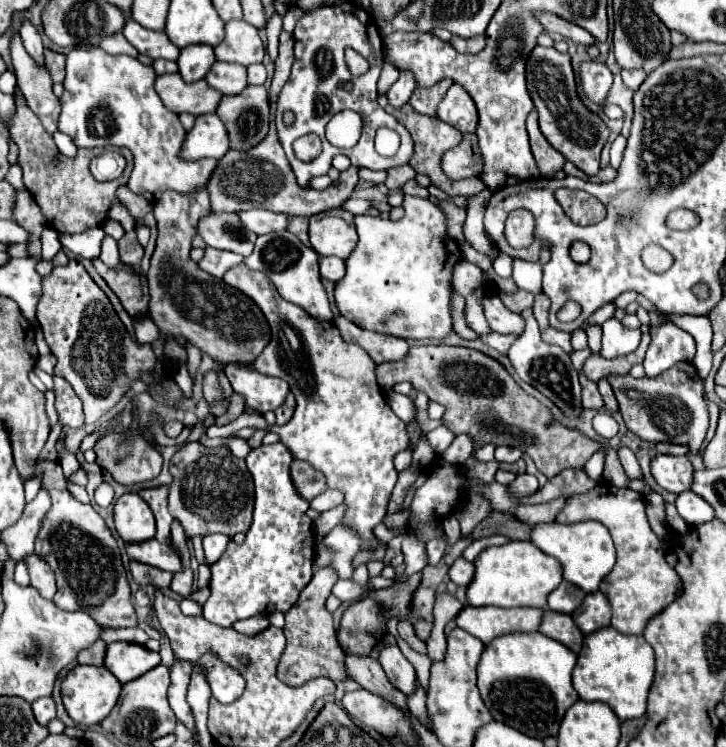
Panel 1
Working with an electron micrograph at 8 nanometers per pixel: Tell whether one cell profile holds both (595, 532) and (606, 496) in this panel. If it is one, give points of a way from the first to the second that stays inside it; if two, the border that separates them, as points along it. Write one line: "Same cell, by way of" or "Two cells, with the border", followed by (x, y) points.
Two cells, with the border (557, 522), (572, 524), (585, 520), (594, 520), (604, 524), (609, 529), (616, 550), (616, 562), (613, 568)

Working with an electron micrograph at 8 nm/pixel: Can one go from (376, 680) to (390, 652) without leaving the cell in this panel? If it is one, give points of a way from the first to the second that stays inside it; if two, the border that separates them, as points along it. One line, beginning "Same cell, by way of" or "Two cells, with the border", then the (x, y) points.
Two cells, with the border (378, 660), (381, 668), (383, 668), (388, 676), (389, 682), (398, 691), (407, 695)

